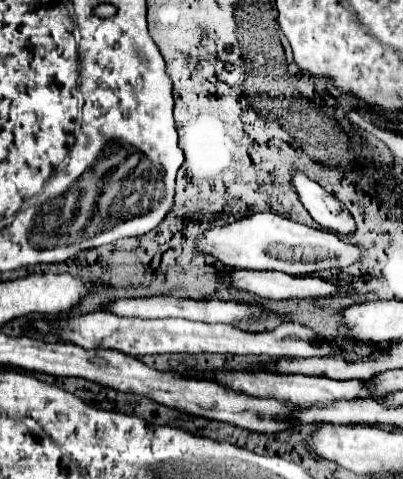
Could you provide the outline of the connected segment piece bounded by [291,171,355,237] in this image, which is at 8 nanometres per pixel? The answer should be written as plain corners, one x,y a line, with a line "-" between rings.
293,173
293,185
299,193
301,203
311,213
315,223
321,227
337,233
339,237
353,237
355,235
355,221
353,215
345,209
341,201
337,201
331,193
327,193
319,183
311,181
303,173

